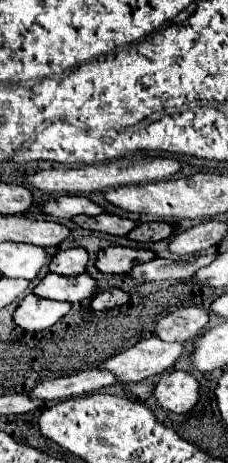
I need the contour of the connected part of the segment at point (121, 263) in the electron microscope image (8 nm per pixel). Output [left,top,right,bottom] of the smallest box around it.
[96,247,154,275]

